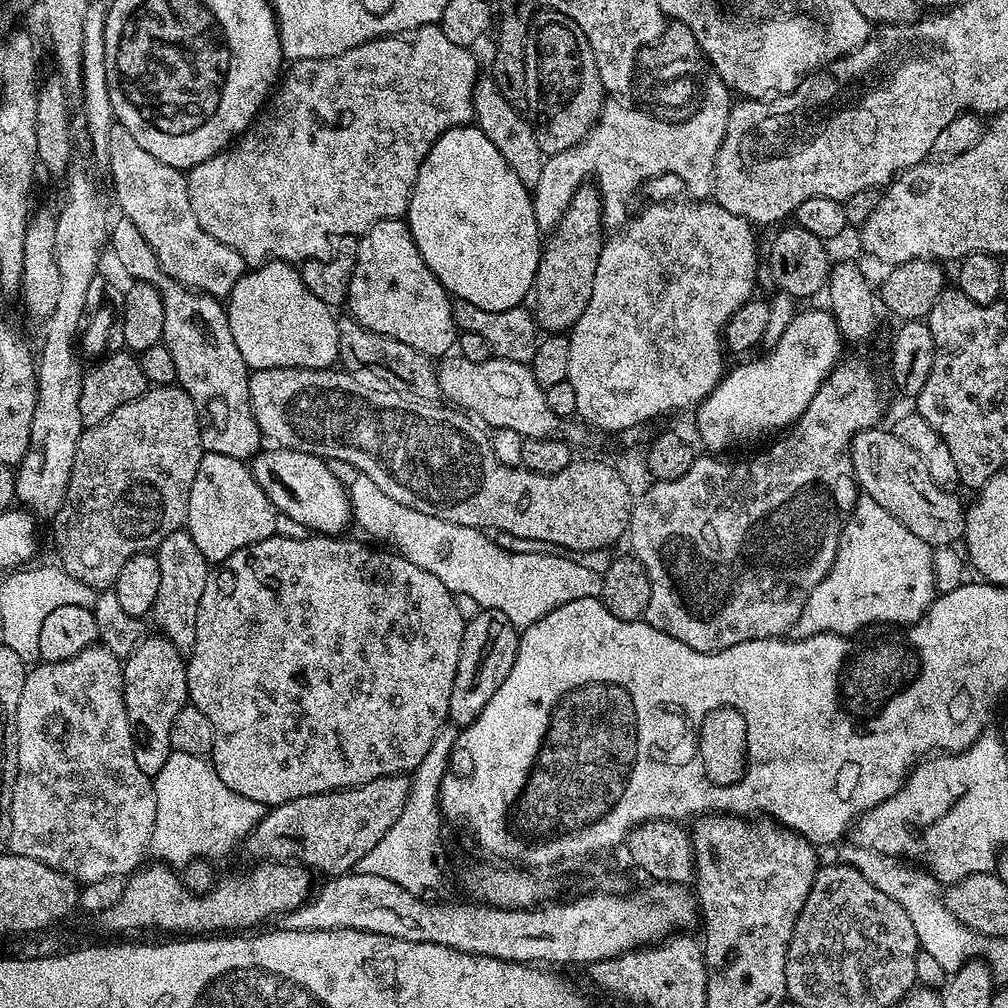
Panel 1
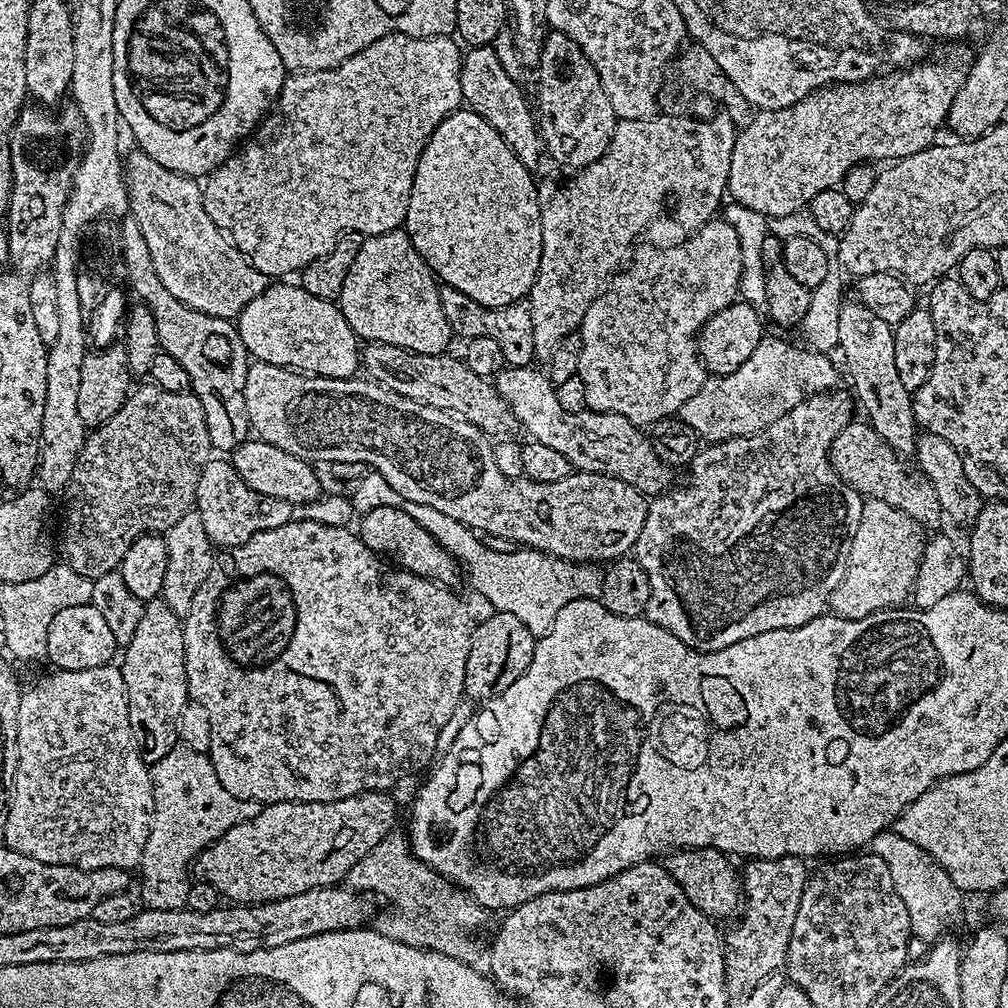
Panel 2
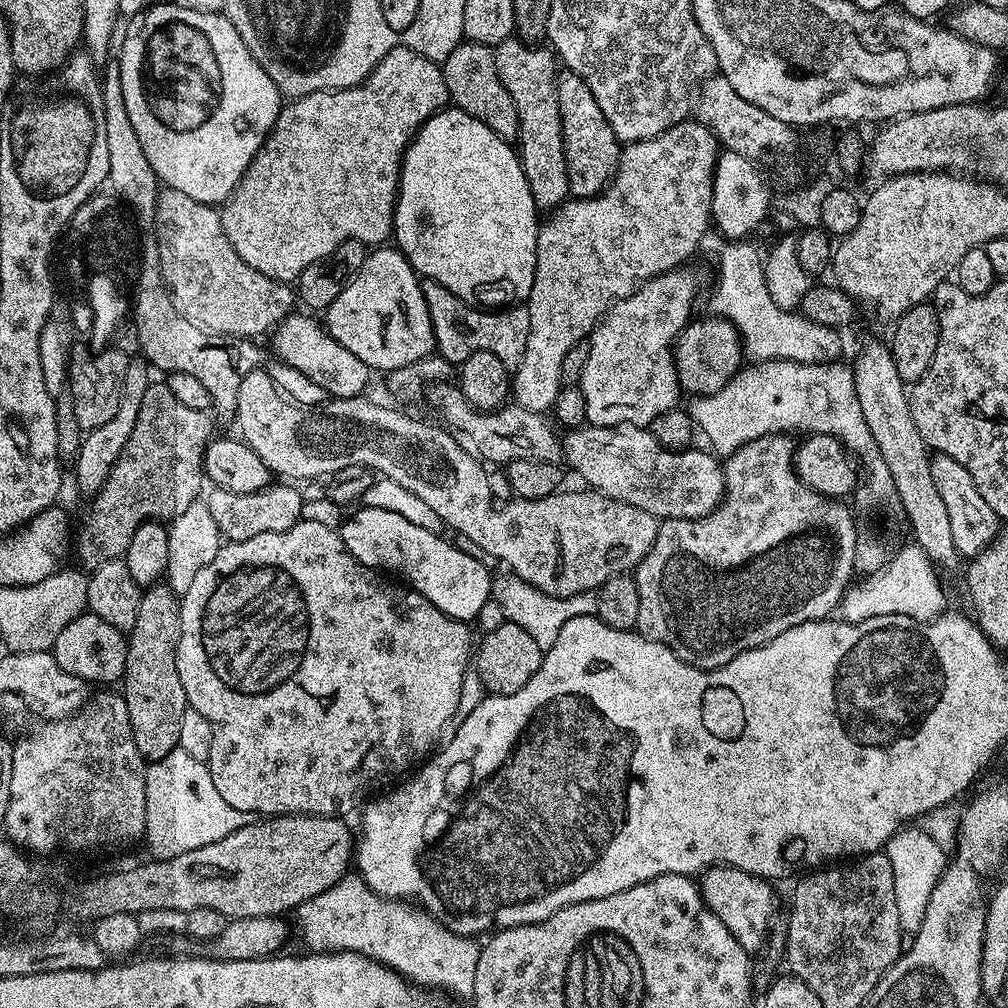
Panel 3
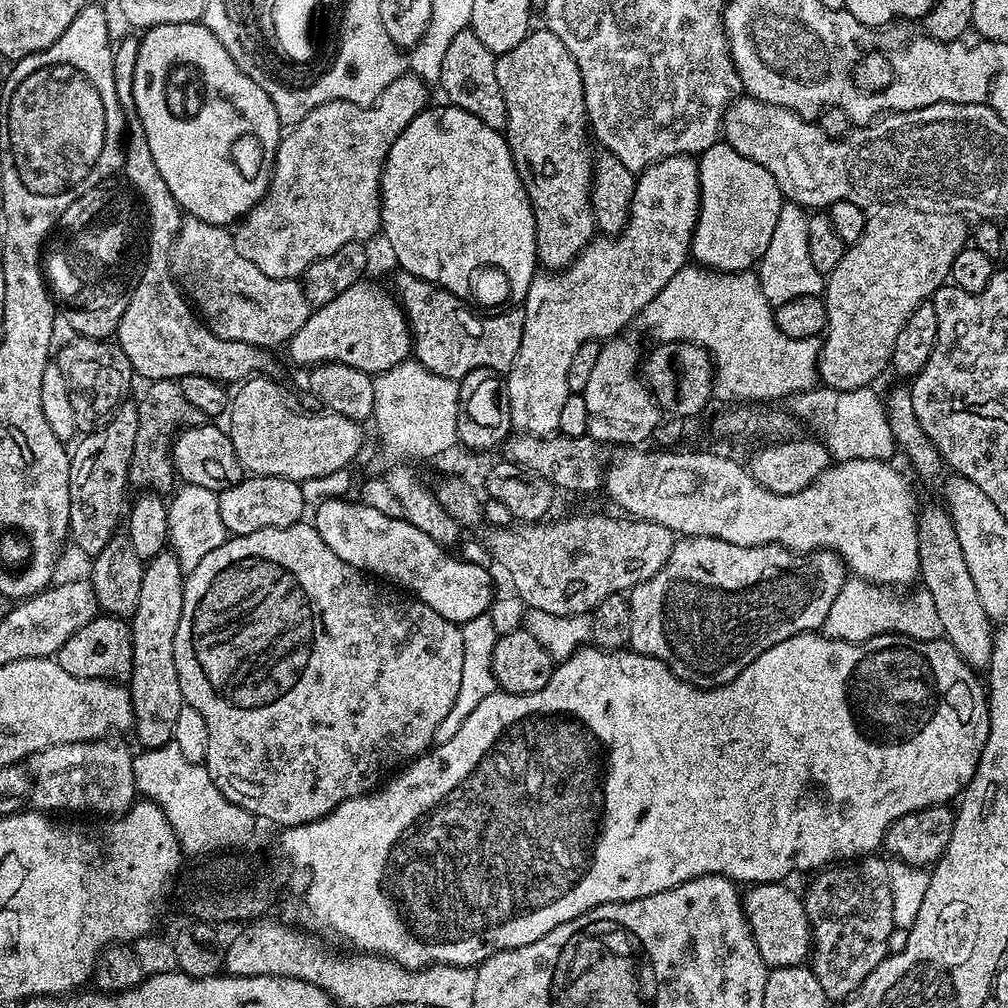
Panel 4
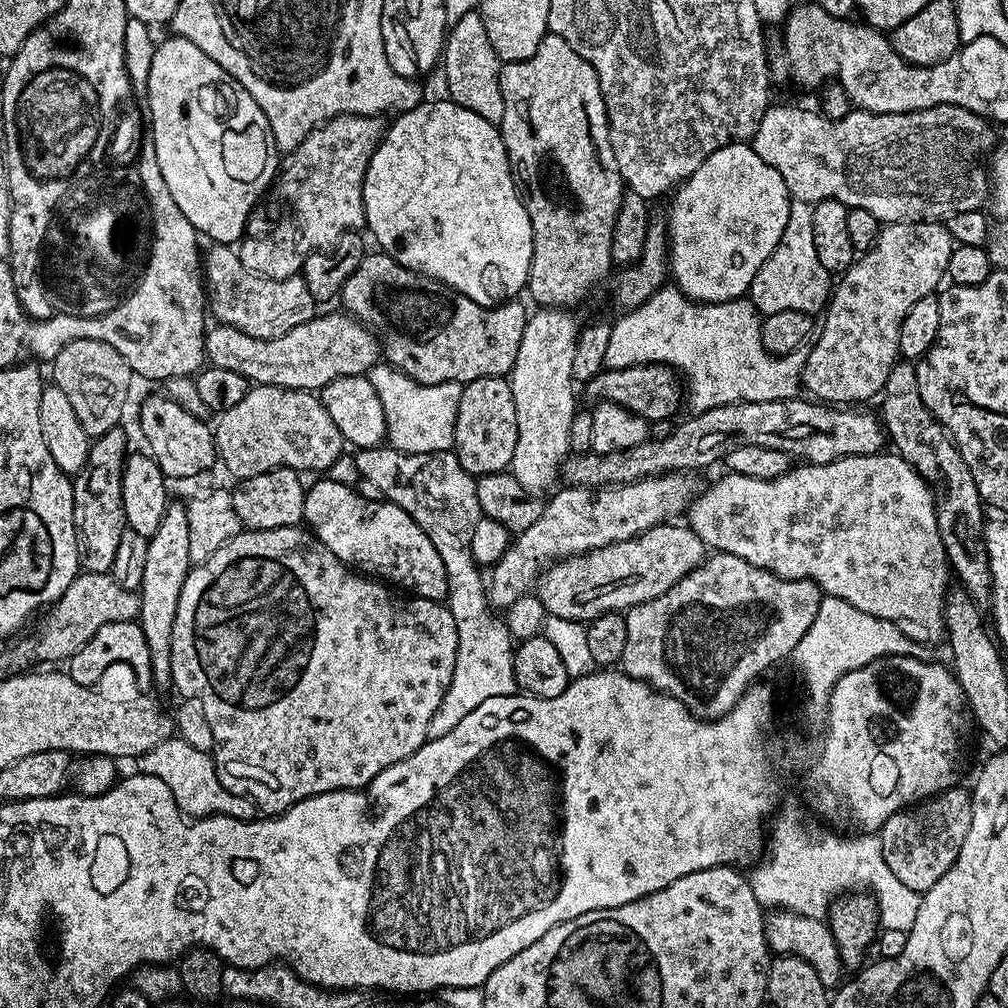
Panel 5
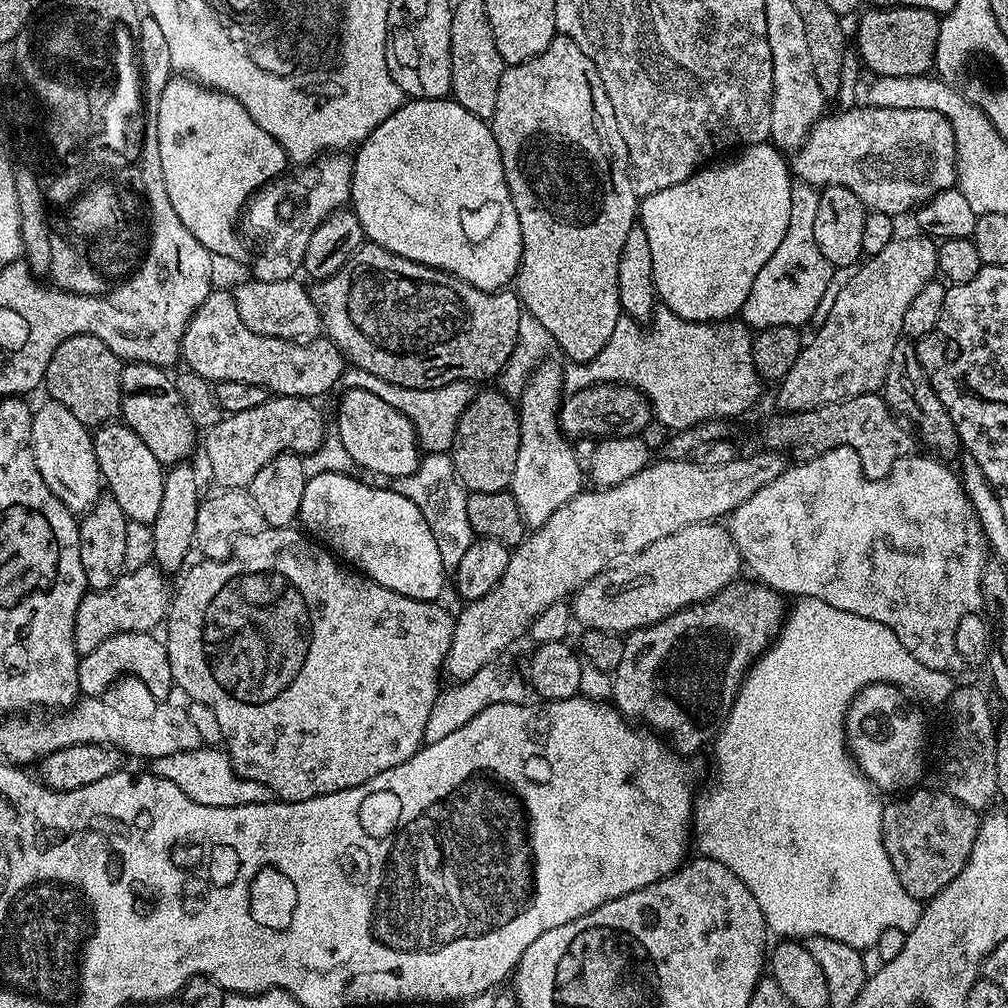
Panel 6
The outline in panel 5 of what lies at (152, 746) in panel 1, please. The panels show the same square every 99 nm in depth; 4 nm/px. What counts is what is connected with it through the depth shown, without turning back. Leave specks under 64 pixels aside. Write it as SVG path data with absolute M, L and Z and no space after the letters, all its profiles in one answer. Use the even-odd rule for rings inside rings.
M169 503L162 523L154 534L148 537L146 567L138 589L140 615L138 623L142 634L146 634L146 646L150 648L152 683L158 689L168 688L172 682L172 635L174 634L174 614L178 614L178 598L188 577L190 558L190 530L183 503Z

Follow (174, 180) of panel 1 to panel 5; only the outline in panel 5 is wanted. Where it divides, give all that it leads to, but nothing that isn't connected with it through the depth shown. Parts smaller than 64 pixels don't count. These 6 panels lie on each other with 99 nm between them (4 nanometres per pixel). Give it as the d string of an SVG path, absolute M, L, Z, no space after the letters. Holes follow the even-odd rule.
M213 243L212 249L202 256L202 275L206 289L206 304L219 323L242 330L254 338L269 340L278 338L294 326L311 320L318 312L318 301L306 290L303 275L297 274L285 280L271 280L246 270L240 261L240 253L227 244Z

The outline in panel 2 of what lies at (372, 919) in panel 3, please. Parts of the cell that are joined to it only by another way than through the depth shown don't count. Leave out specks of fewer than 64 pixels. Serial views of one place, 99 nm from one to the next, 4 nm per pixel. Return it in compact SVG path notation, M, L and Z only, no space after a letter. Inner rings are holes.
M389 834L362 862L354 862L346 877L353 892L385 896L392 903L392 920L382 932L391 940L414 948L441 952L455 960L467 961L476 952L476 944L467 936L467 920L474 904L463 891L449 884L428 864L417 859L407 835Z

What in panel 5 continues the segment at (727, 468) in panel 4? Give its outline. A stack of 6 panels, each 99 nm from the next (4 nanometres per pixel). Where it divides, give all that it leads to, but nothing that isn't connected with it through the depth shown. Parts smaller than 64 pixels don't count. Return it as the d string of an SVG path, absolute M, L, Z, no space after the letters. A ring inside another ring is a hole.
M895 454L884 455L847 456L825 464L804 462L773 480L728 472L688 505L687 527L716 552L734 554L787 580L813 580L824 596L844 599L866 614L896 624L919 646L943 641L950 565L938 530L936 499L910 462Z

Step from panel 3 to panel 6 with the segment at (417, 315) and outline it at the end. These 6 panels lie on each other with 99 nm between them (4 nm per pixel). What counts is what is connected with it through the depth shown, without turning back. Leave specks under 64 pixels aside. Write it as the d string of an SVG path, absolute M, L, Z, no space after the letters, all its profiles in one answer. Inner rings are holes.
M213 290L206 299L200 301L198 310L190 318L190 322L184 331L180 354L187 371L197 372L202 378L219 382L254 382L254 386L263 386L269 393L278 396L303 396L305 398L317 398L324 396L335 384L341 383L346 371L346 361L340 349L327 338L317 338L307 342L295 340L283 340L273 336L263 336L252 332L242 318L238 318L238 306L236 297L231 291L220 292Z

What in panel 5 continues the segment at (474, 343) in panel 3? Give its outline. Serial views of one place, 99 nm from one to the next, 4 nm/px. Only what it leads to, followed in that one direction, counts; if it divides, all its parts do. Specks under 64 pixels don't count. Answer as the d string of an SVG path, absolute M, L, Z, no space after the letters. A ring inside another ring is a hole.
M373 252L373 256L372 253L365 255L358 270L350 274L339 299L344 300L343 311L349 316L355 316L360 323L367 324L376 333L383 359L387 363L419 384L458 382L466 385L474 378L507 377L511 373L514 358L518 358L518 346L522 346L522 330L526 330L529 309L524 309L520 302L505 302L495 308L484 308L461 292L402 266L383 252Z

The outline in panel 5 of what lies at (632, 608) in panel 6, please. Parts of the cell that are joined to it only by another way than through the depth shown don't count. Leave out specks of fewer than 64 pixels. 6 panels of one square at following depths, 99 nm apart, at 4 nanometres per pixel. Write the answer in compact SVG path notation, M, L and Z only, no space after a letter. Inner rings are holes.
M676 522L655 524L650 531L632 540L607 544L595 548L593 552L585 552L583 556L569 556L566 560L549 564L534 585L534 595L541 600L548 616L587 622L607 612L623 613L642 602L650 602L666 594L666 590L670 590L686 574L690 574L699 564L703 564L705 559L706 545L691 528L679 528Z

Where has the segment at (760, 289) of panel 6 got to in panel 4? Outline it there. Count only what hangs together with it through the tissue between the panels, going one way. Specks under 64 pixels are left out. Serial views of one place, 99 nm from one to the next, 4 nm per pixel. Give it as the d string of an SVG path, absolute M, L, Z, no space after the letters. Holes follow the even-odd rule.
M786 202L780 208L770 246L766 246L766 254L762 254L758 265L760 289L773 306L794 302L794 298L820 296L826 287L825 273L819 272L810 258L810 242L806 238L808 218L809 213L799 204Z

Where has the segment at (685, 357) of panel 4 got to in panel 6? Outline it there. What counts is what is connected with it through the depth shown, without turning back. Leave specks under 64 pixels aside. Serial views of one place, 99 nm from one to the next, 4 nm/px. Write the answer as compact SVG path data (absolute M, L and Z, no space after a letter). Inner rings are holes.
M592 384L577 392L568 392L560 405L560 430L569 438L603 438L609 434L640 436L652 419L648 397L631 384Z

